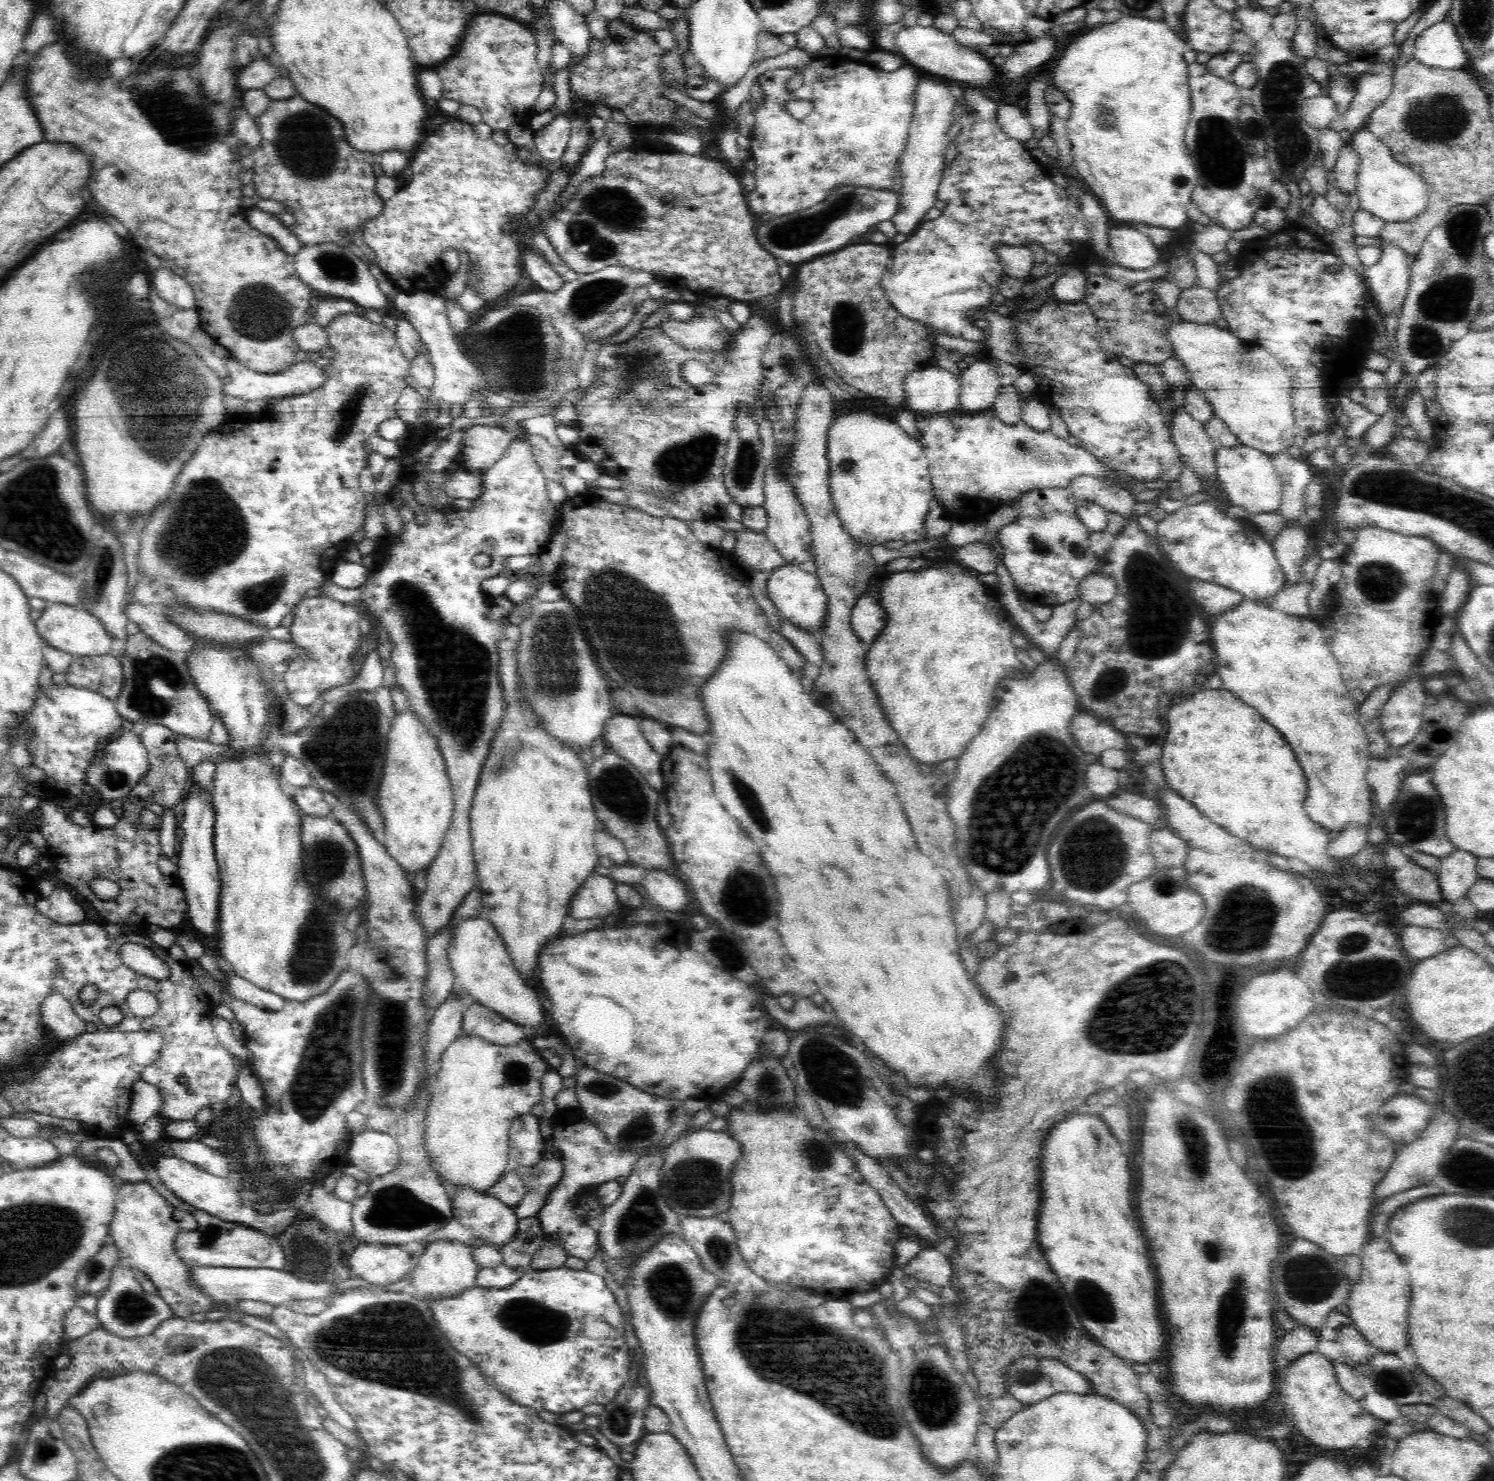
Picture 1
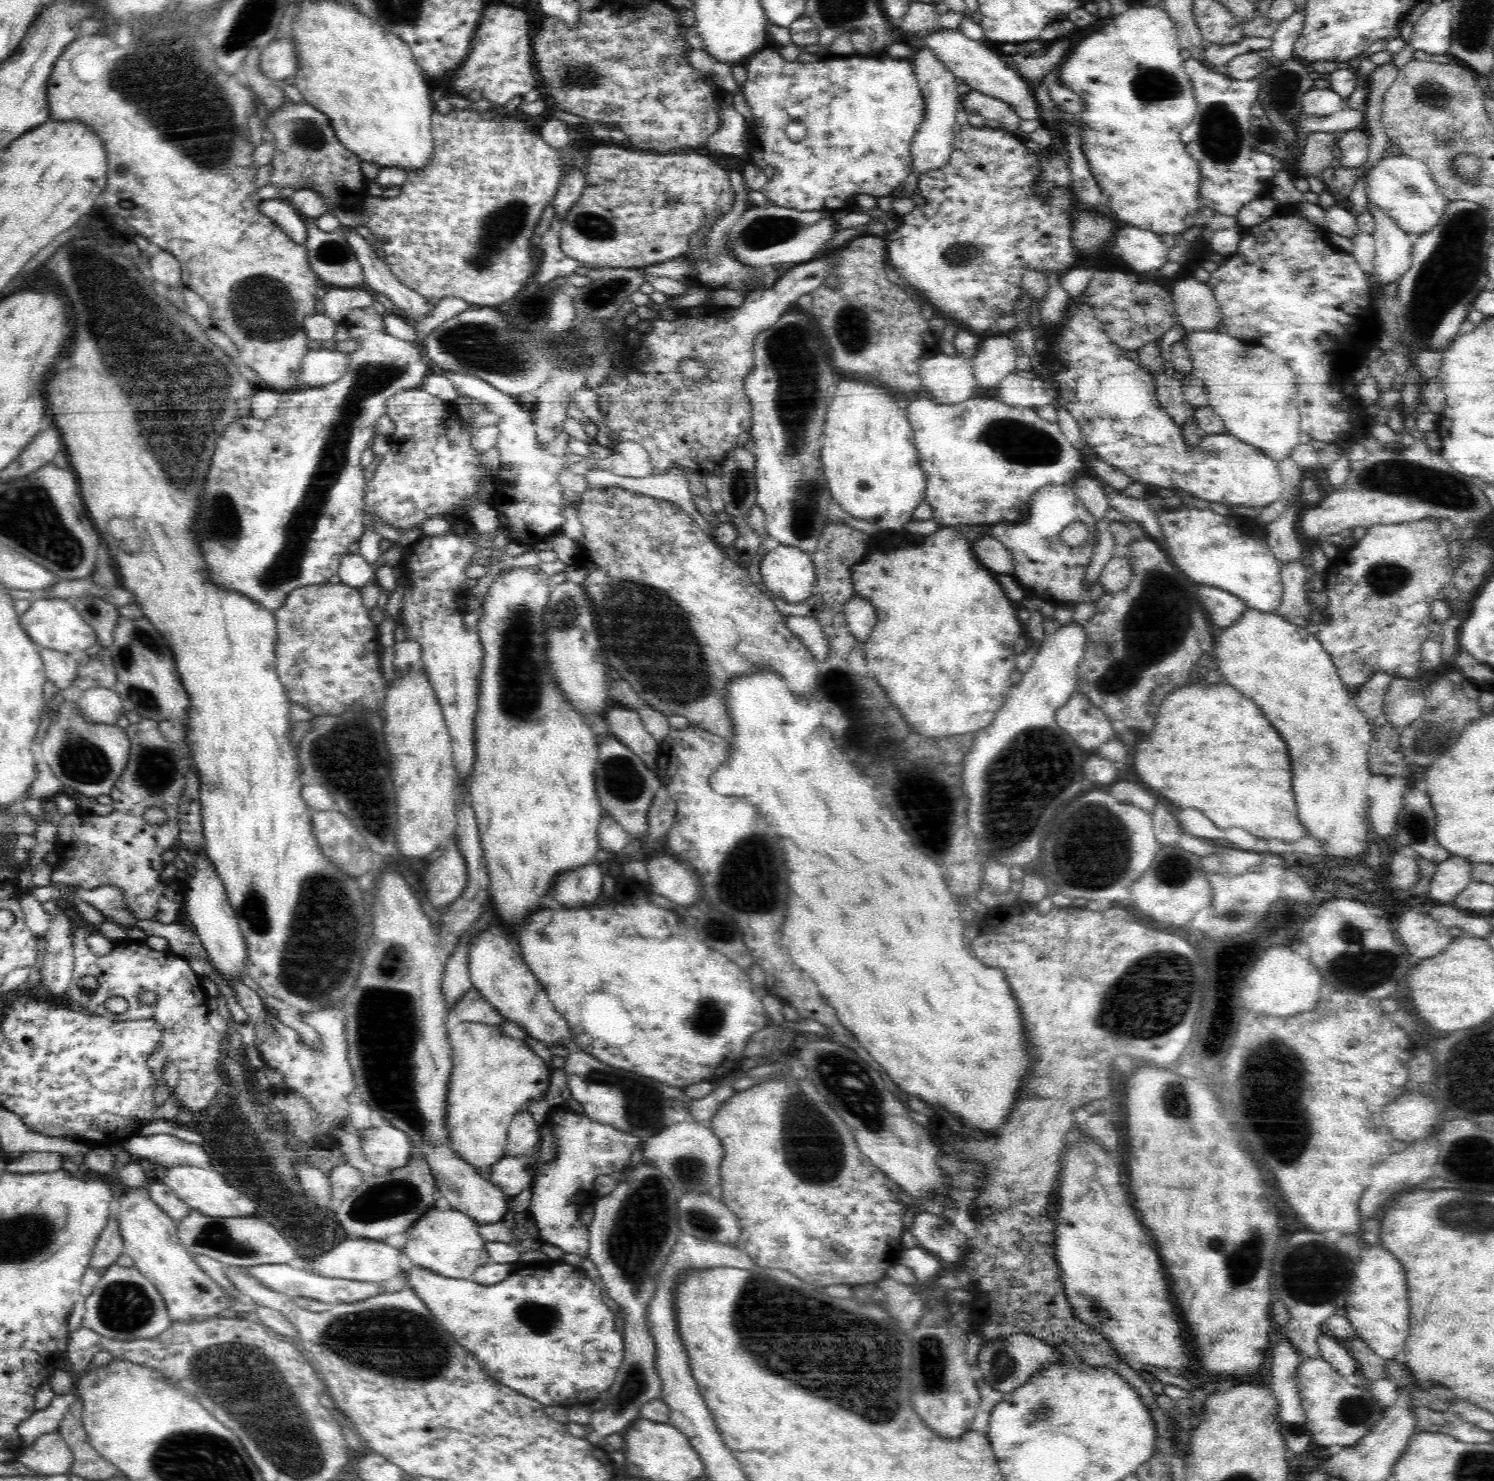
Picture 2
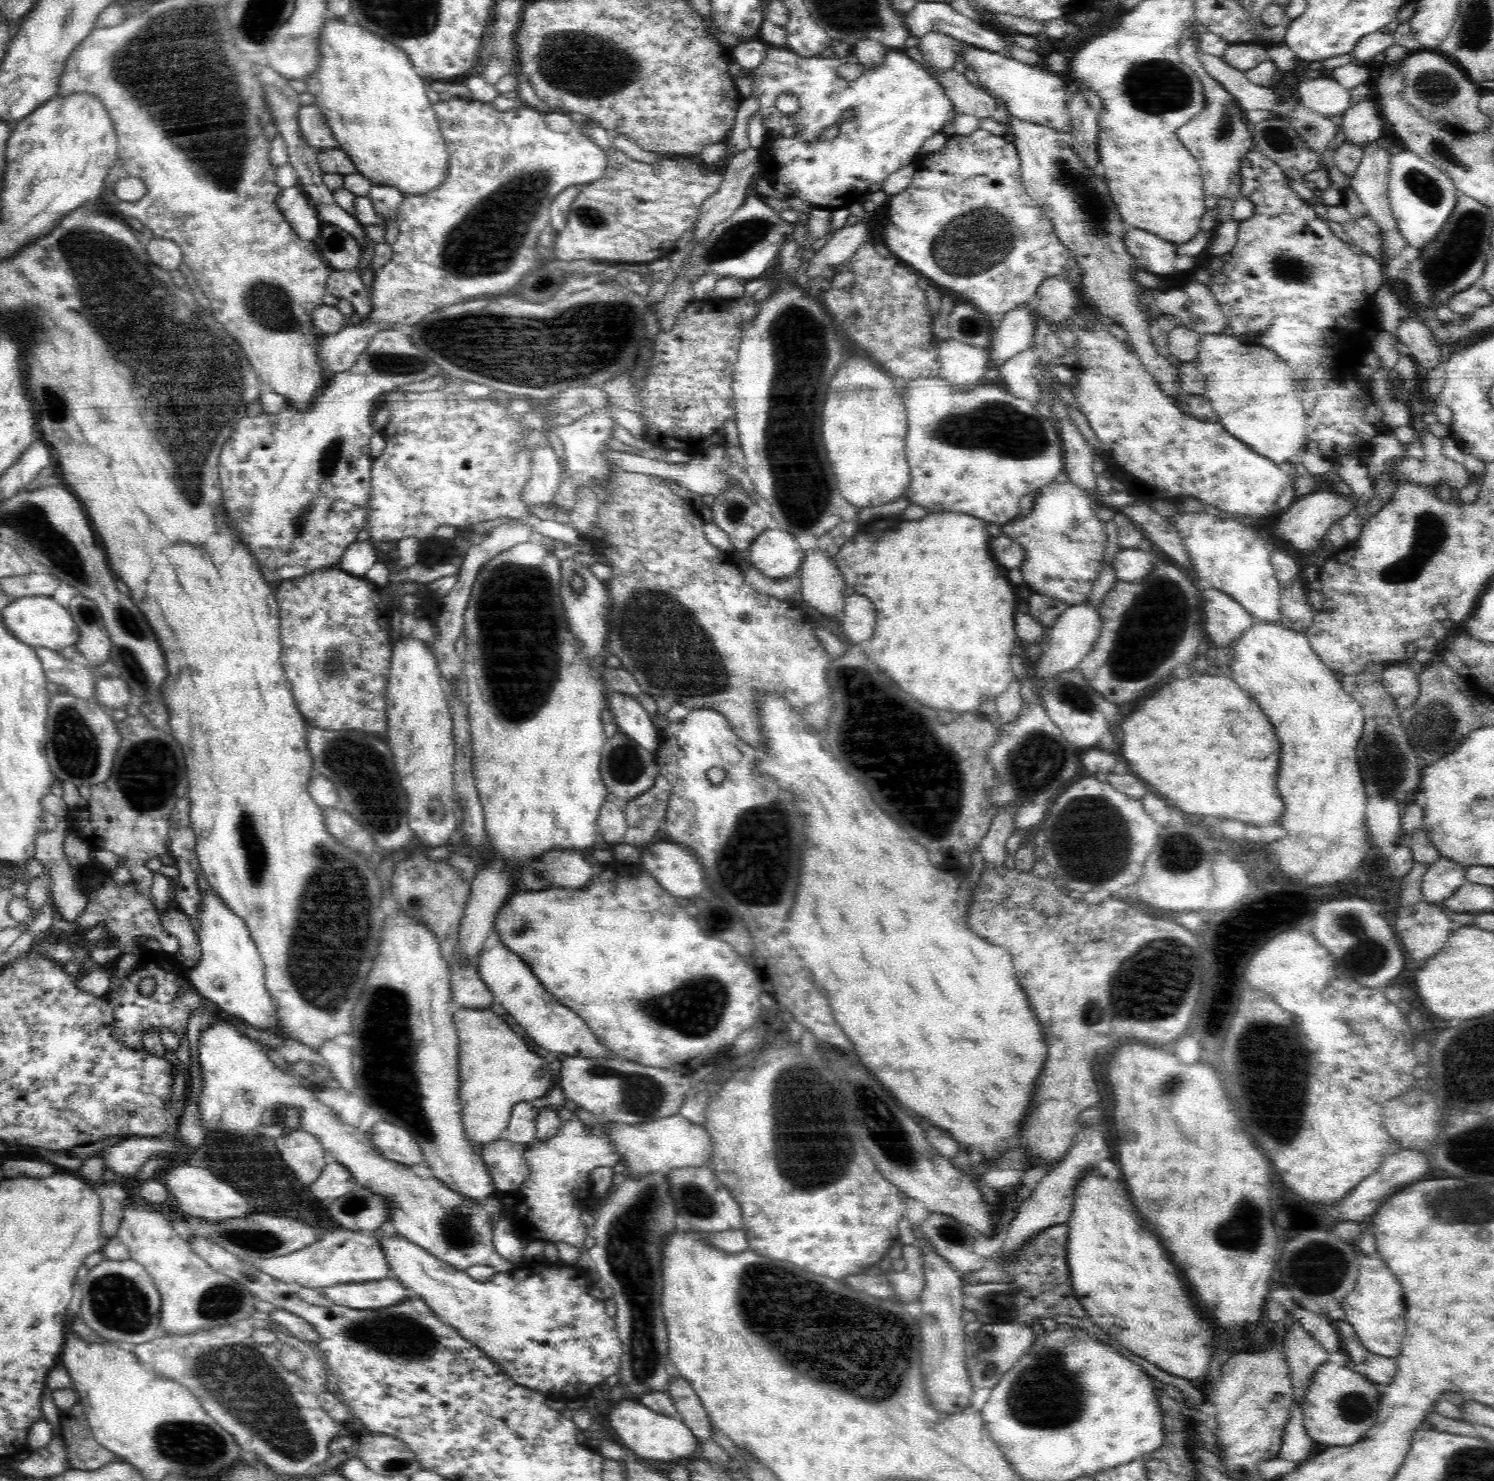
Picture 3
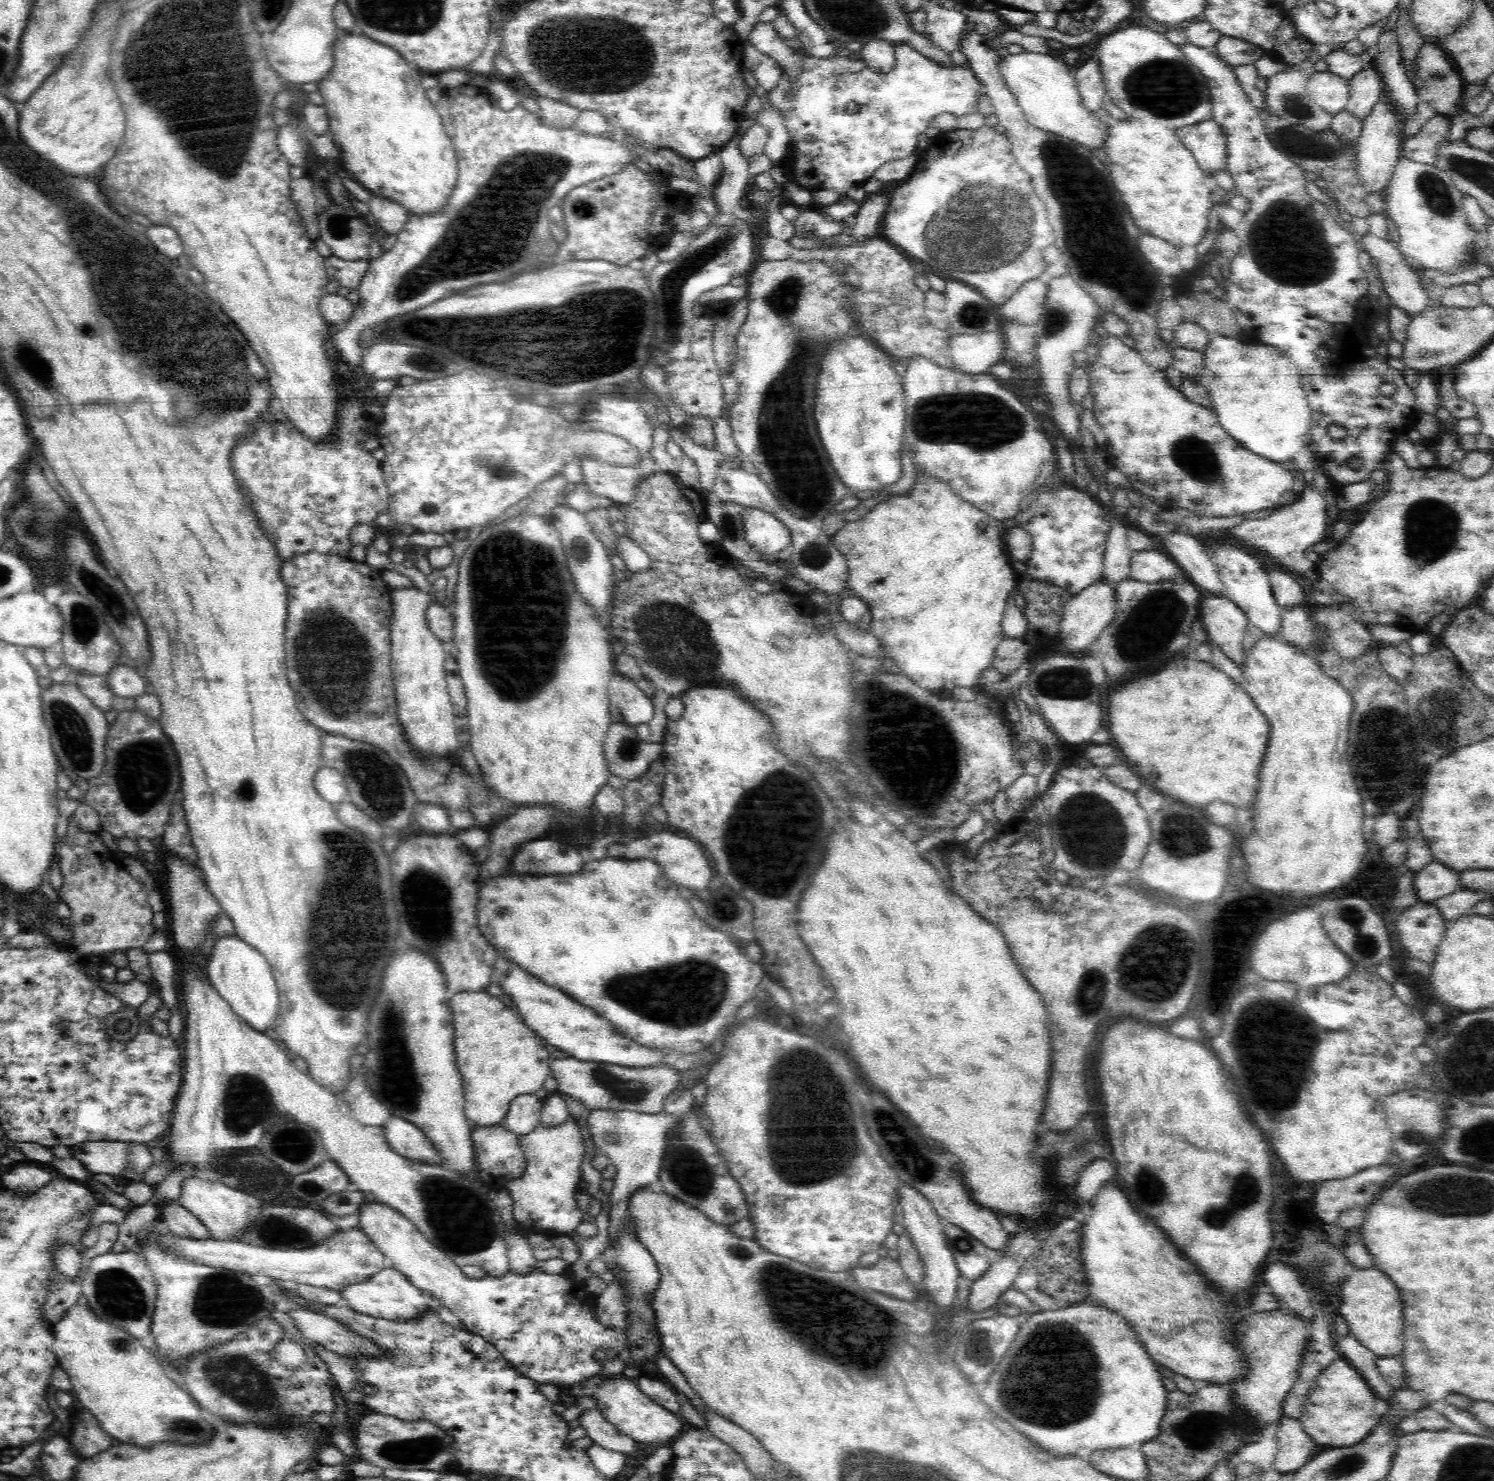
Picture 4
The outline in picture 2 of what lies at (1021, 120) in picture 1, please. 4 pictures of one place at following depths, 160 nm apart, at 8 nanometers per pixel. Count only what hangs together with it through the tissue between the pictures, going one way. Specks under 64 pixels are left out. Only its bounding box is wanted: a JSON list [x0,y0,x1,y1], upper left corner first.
[960,90,1025,139]

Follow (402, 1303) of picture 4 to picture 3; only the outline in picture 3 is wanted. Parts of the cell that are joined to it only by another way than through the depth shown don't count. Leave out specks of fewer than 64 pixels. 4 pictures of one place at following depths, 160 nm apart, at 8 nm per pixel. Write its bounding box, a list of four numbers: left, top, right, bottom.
[318,1276,408,1310]

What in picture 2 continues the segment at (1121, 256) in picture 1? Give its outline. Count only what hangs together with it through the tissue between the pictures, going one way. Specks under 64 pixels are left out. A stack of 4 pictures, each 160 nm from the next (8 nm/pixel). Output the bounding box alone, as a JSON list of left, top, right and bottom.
[1112,226,1169,274]

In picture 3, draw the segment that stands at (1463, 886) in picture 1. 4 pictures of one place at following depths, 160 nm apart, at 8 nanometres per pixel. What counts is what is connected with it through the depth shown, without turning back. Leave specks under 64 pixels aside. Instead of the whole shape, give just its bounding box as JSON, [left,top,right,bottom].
[1421,858,1466,904]

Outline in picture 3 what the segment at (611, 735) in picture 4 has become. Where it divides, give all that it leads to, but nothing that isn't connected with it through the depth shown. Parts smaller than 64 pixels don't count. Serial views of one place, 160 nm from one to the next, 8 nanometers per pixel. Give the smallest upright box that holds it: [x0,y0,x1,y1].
[600,731,659,806]

